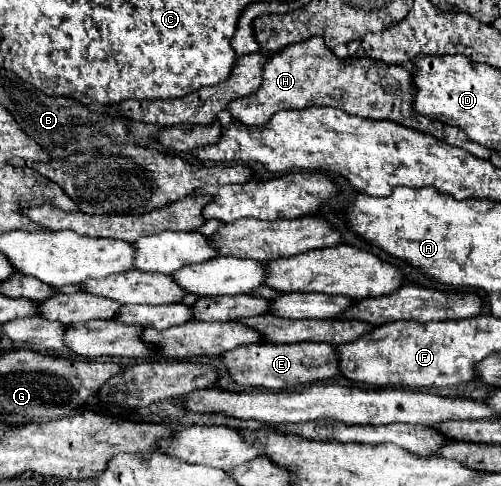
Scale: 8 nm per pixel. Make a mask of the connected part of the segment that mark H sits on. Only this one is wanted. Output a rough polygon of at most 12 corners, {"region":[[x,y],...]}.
{"region":[[318,36],[268,58],[256,94],[228,104],[246,126],[334,106],[406,120],[406,68],[338,60]]}

